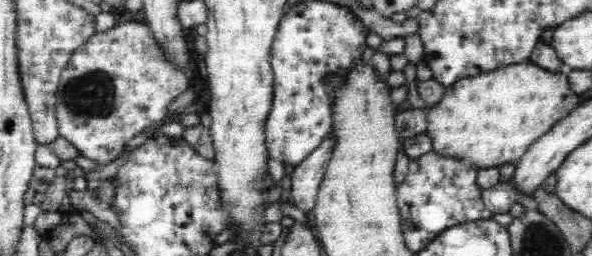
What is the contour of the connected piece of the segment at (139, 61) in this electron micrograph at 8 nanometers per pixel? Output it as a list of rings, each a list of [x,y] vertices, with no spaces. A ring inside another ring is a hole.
[[[127,21],[104,32],[96,32],[73,52],[63,70],[56,94],[56,120],[59,137],[77,147],[79,155],[98,164],[115,160],[128,142],[149,126],[165,119],[169,104],[189,90],[188,78],[166,60],[149,25]]]

